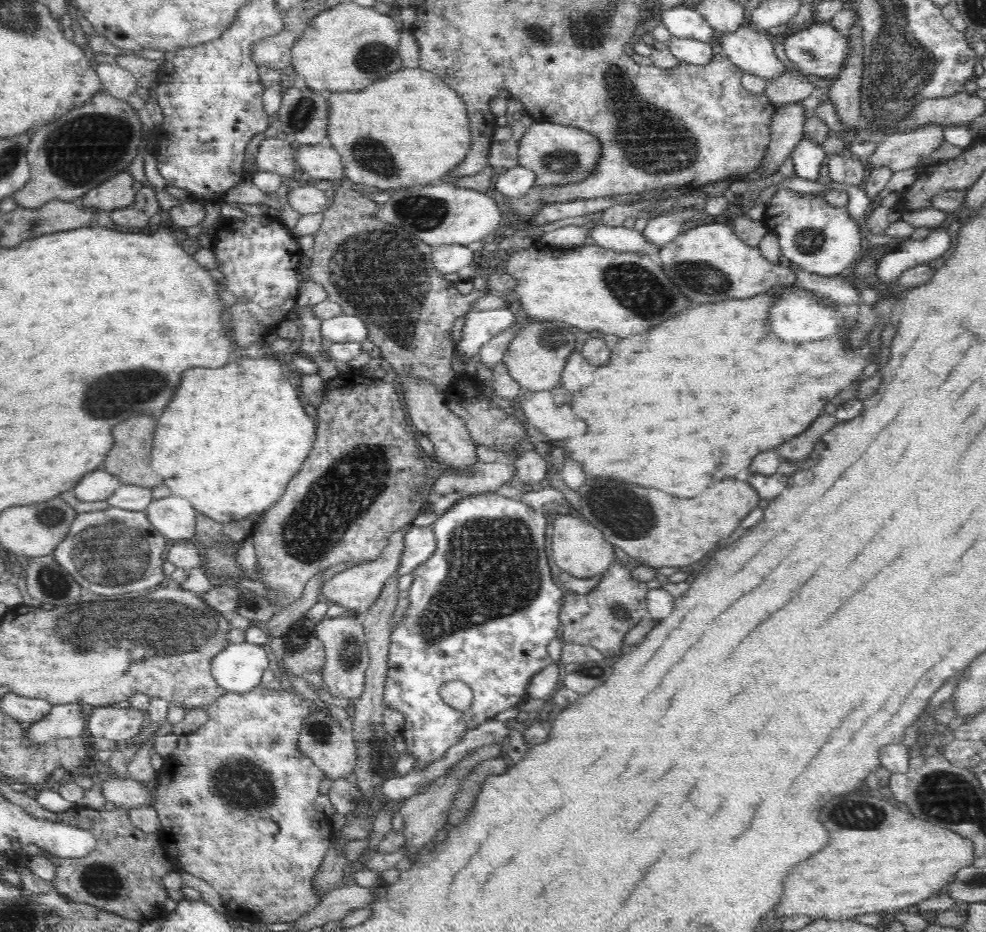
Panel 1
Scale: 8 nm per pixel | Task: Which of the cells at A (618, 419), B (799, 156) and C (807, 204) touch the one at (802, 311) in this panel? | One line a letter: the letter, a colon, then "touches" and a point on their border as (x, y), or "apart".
A: touches (817, 340)
B: apart
C: apart

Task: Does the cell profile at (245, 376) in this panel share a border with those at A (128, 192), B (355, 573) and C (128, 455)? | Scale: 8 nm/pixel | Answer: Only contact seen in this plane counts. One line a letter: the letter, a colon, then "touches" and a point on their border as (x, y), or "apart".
A: apart
B: apart
C: touches (150, 454)

